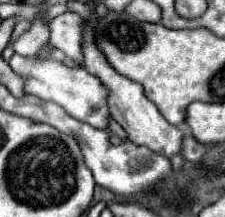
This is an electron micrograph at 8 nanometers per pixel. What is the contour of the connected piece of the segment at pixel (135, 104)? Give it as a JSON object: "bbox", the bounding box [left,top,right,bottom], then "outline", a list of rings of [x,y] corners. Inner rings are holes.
{"bbox":[83,24,183,158],"outline":[[[87,24],[85,28],[85,42],[83,42],[83,52],[85,52],[85,62],[83,66],[93,74],[97,76],[107,88],[109,88],[109,110],[111,110],[111,116],[113,120],[117,120],[125,132],[127,132],[127,138],[135,144],[143,144],[147,148],[151,148],[153,152],[157,154],[163,154],[165,158],[171,158],[175,154],[181,154],[181,140],[183,140],[183,132],[179,128],[175,128],[173,124],[169,124],[159,112],[157,112],[157,106],[153,106],[147,96],[143,94],[143,88],[141,84],[129,80],[127,76],[121,76],[117,70],[111,68],[111,64],[105,60],[105,56],[97,50],[97,46],[93,44],[93,30],[91,26]]]}

